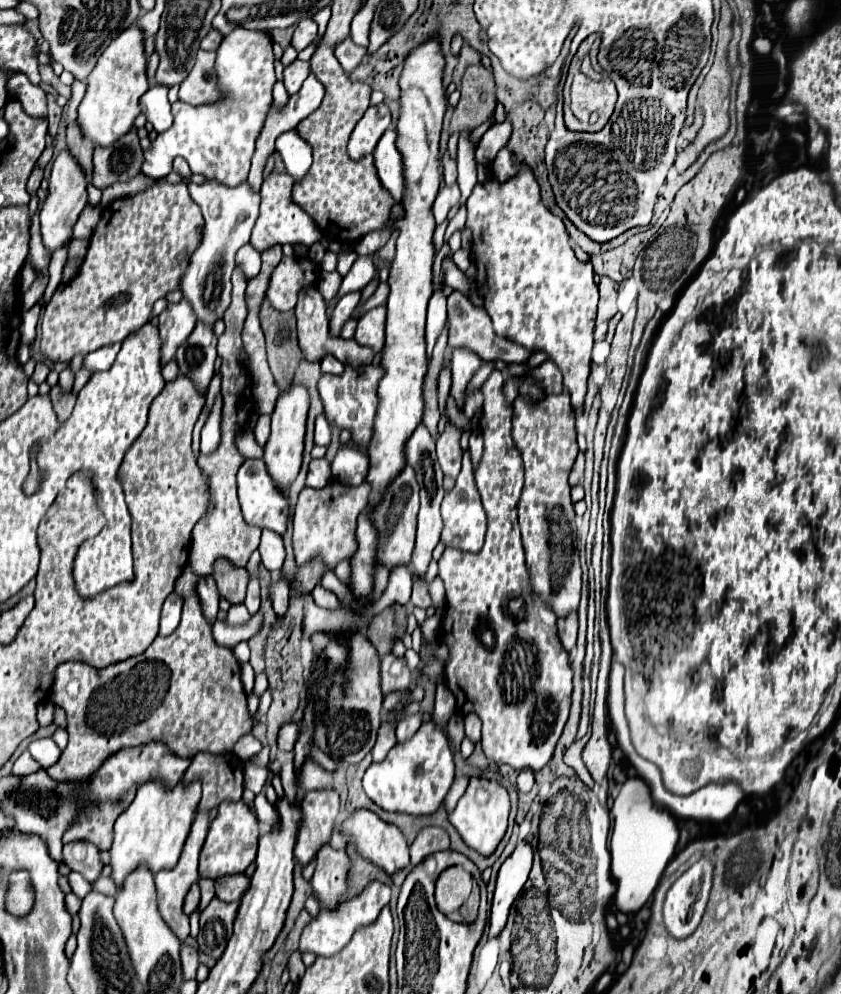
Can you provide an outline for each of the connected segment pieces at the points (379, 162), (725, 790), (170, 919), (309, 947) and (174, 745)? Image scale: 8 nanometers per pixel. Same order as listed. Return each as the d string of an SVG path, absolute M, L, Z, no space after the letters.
M389 128L373 150L377 176L381 186L391 194L393 204L402 200L404 193L403 162L401 154L393 146L393 128Z
M639 766L639 778L645 780L651 788L651 794L653 794L653 800L657 802L657 806L669 810L671 814L675 816L681 816L681 818L699 818L699 820L715 820L715 822L723 822L735 808L737 804L743 800L743 790L735 784L735 782L723 782L723 784L707 784L703 786L701 790L689 794L689 796L675 796L671 792L667 792L663 788L663 780L661 780L661 772L657 770L657 766Z
M201 810L197 812L195 816L195 822L191 826L191 832L189 832L189 838L183 846L183 852L181 852L181 858L177 862L175 868L171 870L161 870L155 874L155 884L157 884L157 896L159 896L159 912L163 916L163 920L169 924L169 928L173 930L173 934L179 938L179 940L185 940L189 936L189 918L185 916L183 912L183 900L191 888L193 882L199 880L199 872L197 872L197 860L199 860L199 852L201 852L201 846L205 842L205 836L207 836L207 830L209 830L209 812L207 810Z
M374 880L368 884L363 894L359 894L359 896L351 898L349 902L341 904L337 910L321 910L319 916L305 926L299 950L301 952L313 952L317 956L333 956L333 954L337 954L351 940L353 932L359 926L369 926L369 924L373 924L377 920L379 912L389 904L389 896L391 896L389 886Z
M187 566L175 586L175 592L185 600L177 630L165 638L157 636L151 646L137 658L107 666L105 670L93 670L89 664L82 662L68 662L57 668L55 677L61 677L61 680L53 683L48 694L63 695L61 706L67 712L69 730L67 750L61 754L59 762L49 768L49 776L53 776L57 782L85 784L111 754L123 748L143 746L145 742L165 742L165 746L169 746L169 752L173 752L175 756L191 758L197 752L227 754L233 750L235 742L241 736L251 732L247 694L241 684L241 666L233 650L217 646L213 642L213 628L209 622L205 622L201 614L201 604L197 602L197 594L193 594L195 584L197 578L189 574Z

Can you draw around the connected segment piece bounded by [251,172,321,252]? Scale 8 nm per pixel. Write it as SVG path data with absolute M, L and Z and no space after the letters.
M271 172L261 184L261 214L251 234L251 246L257 246L257 252L265 252L277 244L305 244L311 246L321 240L321 232L313 226L313 220L299 208L289 202L289 194L295 180L287 172Z

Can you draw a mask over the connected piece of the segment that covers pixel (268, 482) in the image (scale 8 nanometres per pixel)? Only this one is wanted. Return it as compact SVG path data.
M247 460L241 466L241 472L237 474L237 484L239 484L239 504L243 510L243 518L247 524L251 526L259 526L259 528L267 528L273 530L275 534L283 536L287 530L287 522L289 522L289 500L285 496L283 490L279 490L275 486L275 482L271 480L265 462L263 460Z

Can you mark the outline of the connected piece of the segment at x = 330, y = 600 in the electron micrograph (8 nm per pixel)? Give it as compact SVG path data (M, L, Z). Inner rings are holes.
M317 586L317 588L313 590L313 600L315 600L317 606L327 608L327 610L335 610L335 608L337 608L337 602L339 602L339 598L337 598L333 592L325 590L323 586Z

